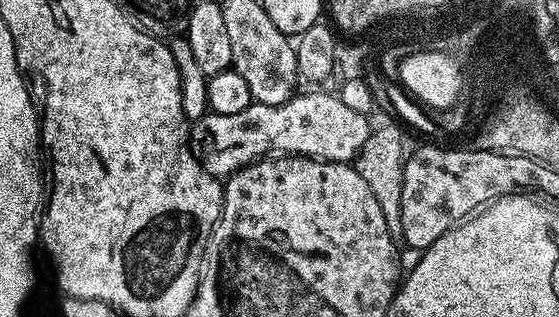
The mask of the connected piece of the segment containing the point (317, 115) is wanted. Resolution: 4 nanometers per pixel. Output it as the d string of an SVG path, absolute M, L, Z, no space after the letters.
M312 88L309 94L297 93L286 104L271 106L261 102L242 108L242 112L232 115L206 113L191 123L188 141L192 154L202 163L204 170L217 176L235 174L236 171L272 155L295 156L297 158L317 158L319 162L351 163L353 158L365 144L370 133L369 119L365 115L353 112L349 106L335 94L323 94L320 88Z

